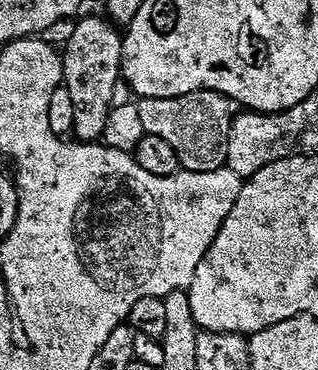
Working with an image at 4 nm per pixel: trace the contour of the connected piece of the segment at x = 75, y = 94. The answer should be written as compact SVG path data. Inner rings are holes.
M82 20L78 21L80 24L67 44L67 53L64 51L61 56L63 84L75 115L75 132L79 135L76 137L83 142L99 142L104 139L106 122L111 114L107 109L111 84L121 84L121 78L115 72L123 71L123 36L118 27L103 25L99 20Z

